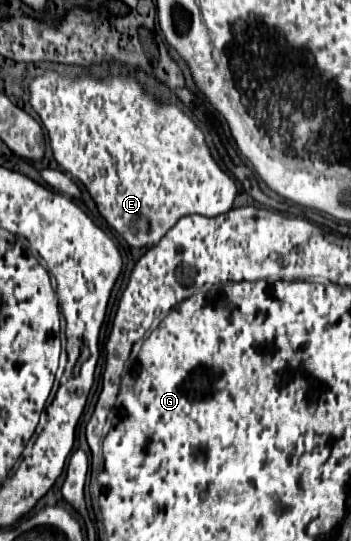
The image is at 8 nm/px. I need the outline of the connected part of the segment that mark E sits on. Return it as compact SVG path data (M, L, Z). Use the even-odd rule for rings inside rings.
M48 70L30 82L30 104L48 130L56 162L88 188L100 214L130 246L144 248L158 244L182 216L218 216L232 208L237 195L236 180L214 162L203 129L176 106L158 106L134 74L109 73L106 80L94 80L90 76L72 80ZM144 140L146 146L152 142L152 150L144 150ZM154 142L160 144L158 150L154 150Z

